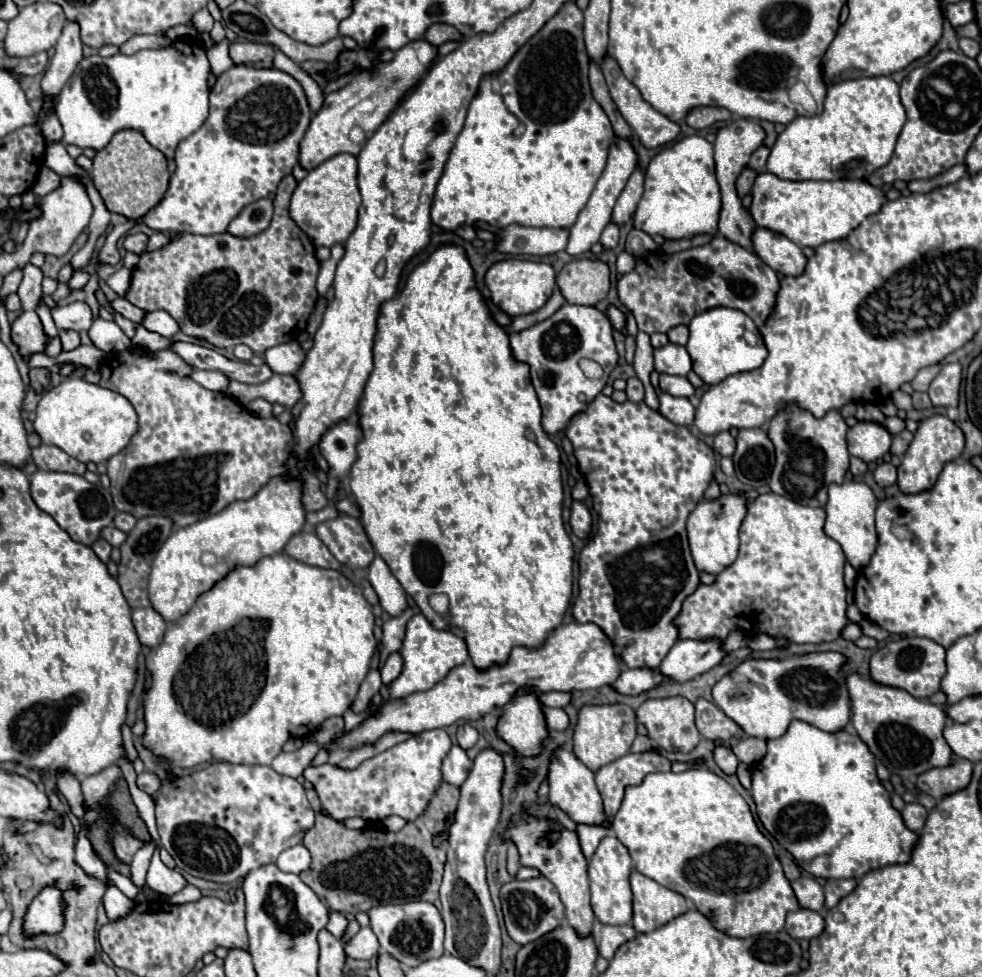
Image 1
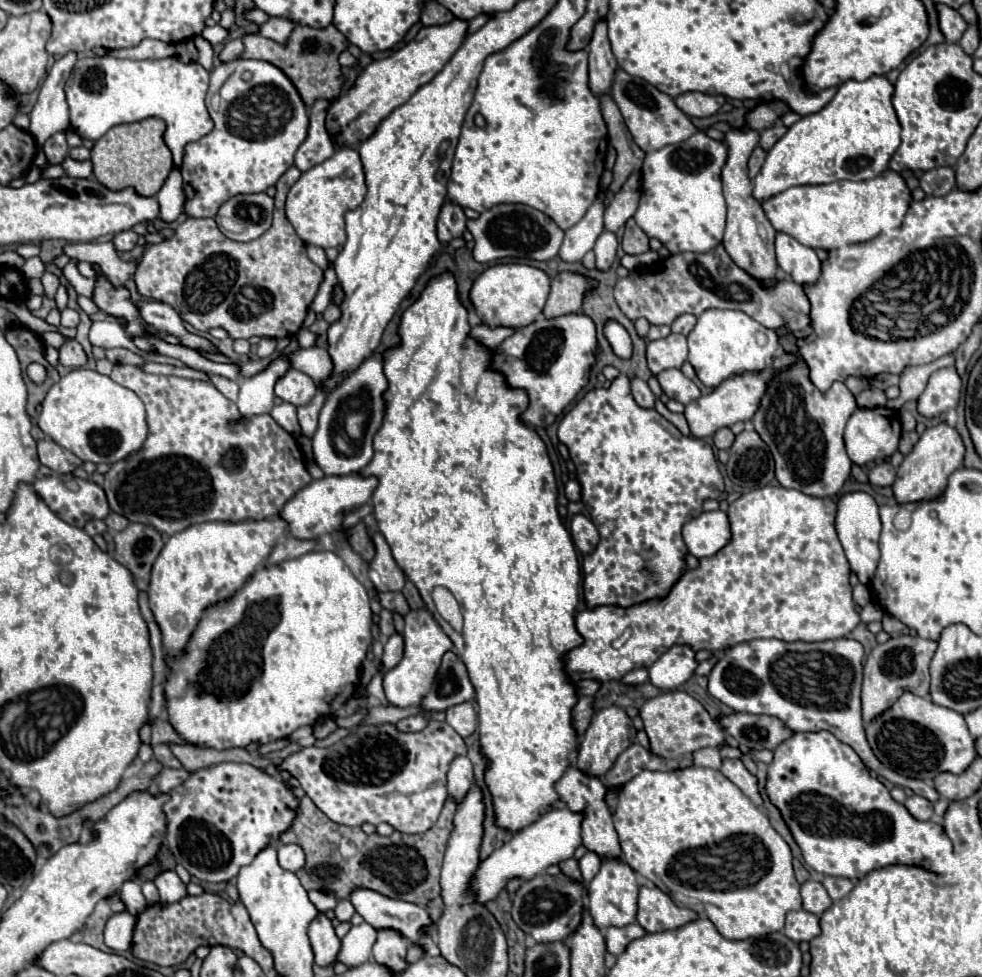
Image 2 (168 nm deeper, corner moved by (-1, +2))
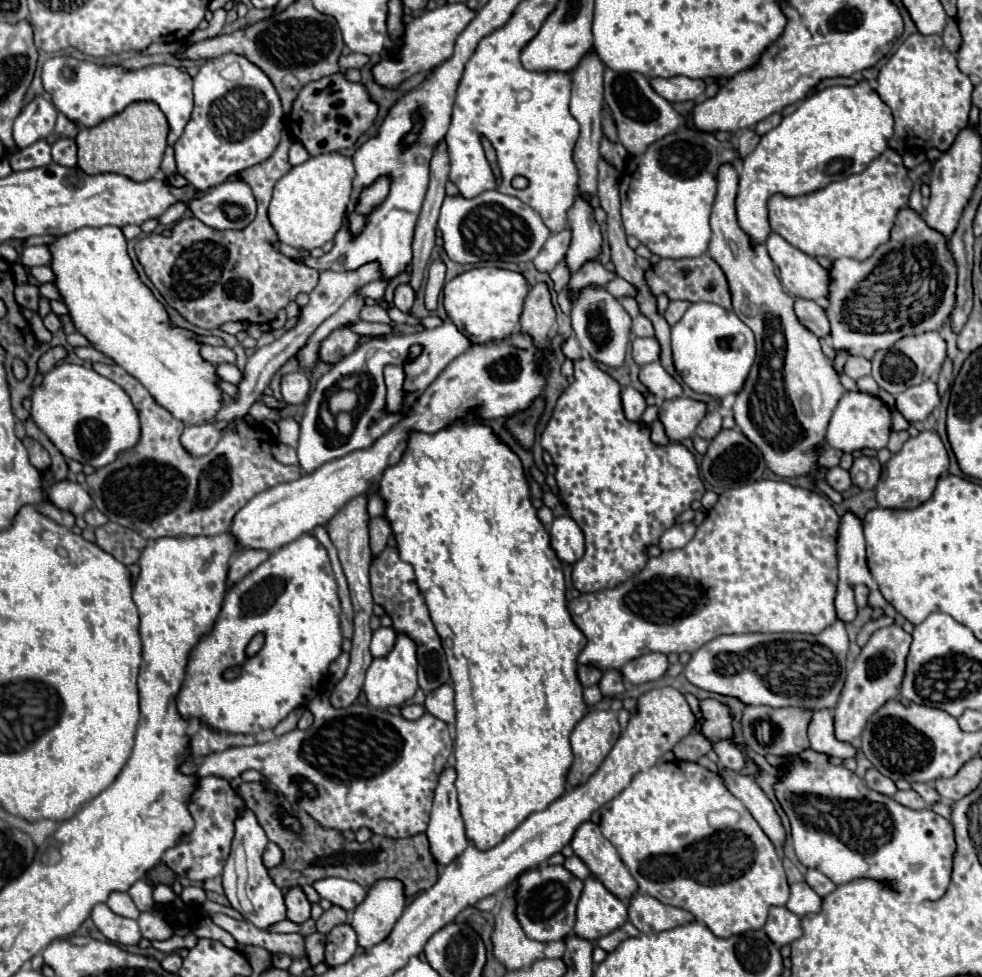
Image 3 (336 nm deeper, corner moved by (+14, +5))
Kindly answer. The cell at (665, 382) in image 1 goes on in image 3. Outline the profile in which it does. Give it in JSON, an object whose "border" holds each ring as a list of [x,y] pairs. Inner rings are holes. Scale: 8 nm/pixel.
{"border":[[[658,361],[642,365],[638,379],[658,399],[674,399],[674,397],[682,395],[682,387],[676,383],[676,379],[672,375],[668,375],[664,371],[664,367],[660,367]]]}

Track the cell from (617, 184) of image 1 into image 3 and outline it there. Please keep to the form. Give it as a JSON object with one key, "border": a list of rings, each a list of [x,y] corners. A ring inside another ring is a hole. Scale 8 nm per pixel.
{"border":[[[568,229],[560,231],[560,233],[554,233],[548,237],[548,241],[544,243],[542,251],[534,257],[534,267],[542,273],[550,273],[562,259],[564,259],[564,251],[568,249]]]}

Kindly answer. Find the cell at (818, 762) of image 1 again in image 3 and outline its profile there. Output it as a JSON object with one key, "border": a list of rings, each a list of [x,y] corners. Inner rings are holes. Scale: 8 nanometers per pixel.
{"border":[[[812,749],[800,753],[800,757],[808,761],[808,765],[794,765],[788,759],[790,769],[780,769],[782,779],[776,783],[776,797],[790,817],[794,849],[802,865],[822,871],[836,885],[844,885],[854,879],[888,883],[896,893],[914,903],[938,901],[946,893],[952,875],[952,857],[956,851],[954,827],[948,819],[940,817],[932,809],[908,809],[892,797],[868,789],[852,771],[832,765],[826,755],[820,755]],[[914,863],[920,863],[920,869],[912,869]]]}

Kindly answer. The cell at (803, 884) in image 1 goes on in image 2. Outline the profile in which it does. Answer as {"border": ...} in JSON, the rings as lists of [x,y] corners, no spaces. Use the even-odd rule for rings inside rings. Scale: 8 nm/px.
{"border":[[[807,880],[805,884],[801,884],[801,898],[803,898],[803,910],[813,912],[817,916],[821,916],[831,906],[827,890],[823,888],[821,882],[815,880]]]}

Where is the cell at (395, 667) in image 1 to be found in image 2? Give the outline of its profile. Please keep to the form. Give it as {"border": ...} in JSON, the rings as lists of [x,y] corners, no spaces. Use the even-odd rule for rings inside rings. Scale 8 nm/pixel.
{"border":[[[393,634],[387,640],[385,652],[383,652],[383,666],[385,666],[385,670],[395,668],[401,658],[403,658],[403,638],[401,638],[401,634]]]}

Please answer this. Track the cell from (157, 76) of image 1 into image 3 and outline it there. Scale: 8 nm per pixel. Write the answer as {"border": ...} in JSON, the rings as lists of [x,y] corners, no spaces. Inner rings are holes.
{"border":[[[52,57],[42,67],[44,89],[50,91],[54,105],[74,123],[92,127],[134,101],[154,101],[164,111],[170,123],[168,145],[174,145],[192,113],[192,77],[172,65],[154,65],[138,71],[124,71],[122,67],[98,67],[74,57]]]}

